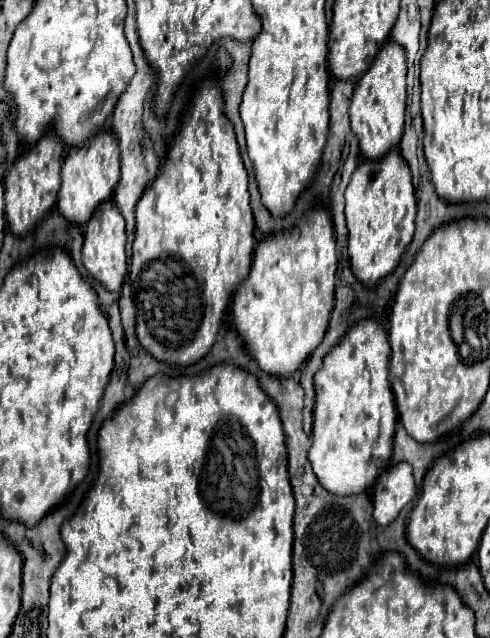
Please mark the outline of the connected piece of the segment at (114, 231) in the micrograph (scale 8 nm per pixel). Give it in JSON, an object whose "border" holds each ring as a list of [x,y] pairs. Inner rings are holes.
{"border":[[[104,201],[86,223],[82,263],[96,281],[100,281],[108,291],[120,291],[126,277],[126,229],[124,217],[112,201]]]}

